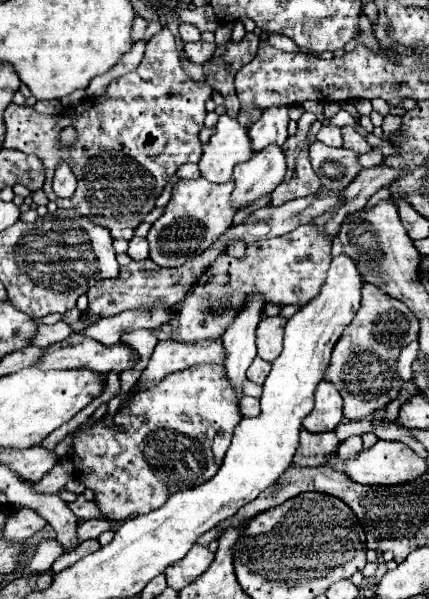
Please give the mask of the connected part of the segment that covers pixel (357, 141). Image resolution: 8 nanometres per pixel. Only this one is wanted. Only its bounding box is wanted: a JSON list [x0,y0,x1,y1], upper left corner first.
[344,127,372,153]

